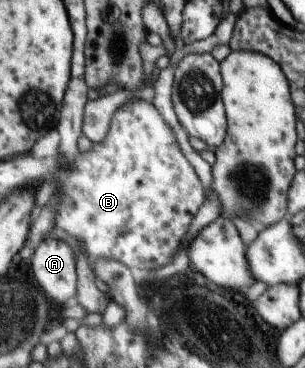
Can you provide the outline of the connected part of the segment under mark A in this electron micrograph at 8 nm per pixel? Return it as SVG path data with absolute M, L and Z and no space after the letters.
M46 239L32 256L34 278L52 302L69 306L78 292L76 252L60 239Z

